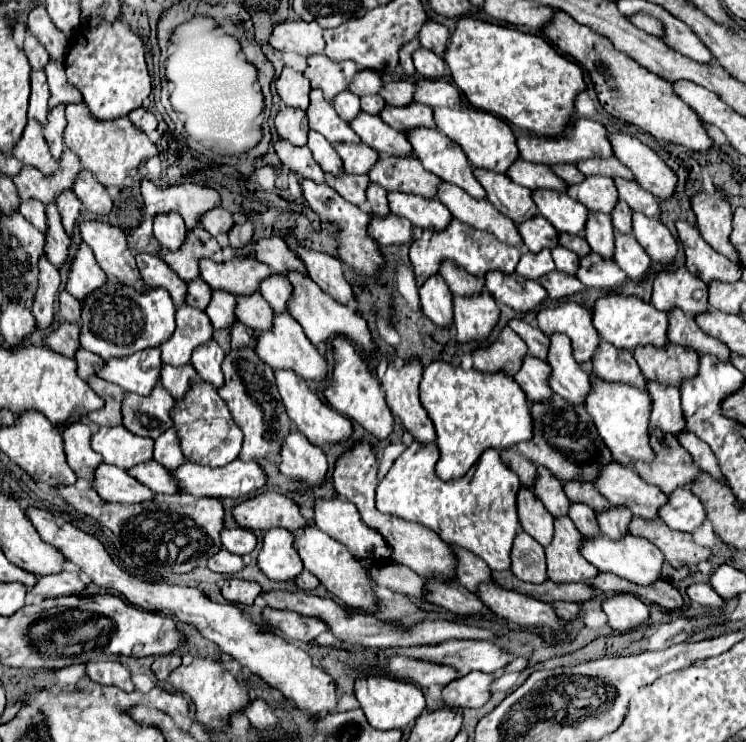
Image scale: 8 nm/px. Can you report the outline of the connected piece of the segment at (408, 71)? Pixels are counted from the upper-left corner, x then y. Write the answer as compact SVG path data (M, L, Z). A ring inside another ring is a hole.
M412 40L408 44L402 46L400 50L400 66L402 66L402 72L408 76L408 78L414 78L416 76L416 70L414 70L414 64L412 64L412 54L420 48L420 40Z

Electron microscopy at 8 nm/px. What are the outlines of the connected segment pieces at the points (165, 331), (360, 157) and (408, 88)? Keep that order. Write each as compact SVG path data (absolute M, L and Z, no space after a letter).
M108 280L106 286L90 294L82 306L80 344L84 350L90 350L104 360L128 358L138 350L162 346L162 342L166 342L176 330L176 308L168 290L146 288L146 294L138 294L120 282Z
M340 142L334 146L338 156L344 162L344 170L348 174L368 174L370 168L378 162L378 152L366 144L346 144Z
M398 80L398 82L384 82L380 96L384 98L386 104L390 106L410 106L410 102L414 102L414 84L408 80Z

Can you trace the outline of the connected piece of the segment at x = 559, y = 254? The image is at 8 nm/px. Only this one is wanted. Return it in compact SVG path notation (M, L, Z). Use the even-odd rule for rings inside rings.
M560 246L560 248L554 248L552 258L554 258L554 262L556 262L556 270L560 270L560 272L564 272L564 274L570 274L570 276L576 274L580 258L578 258L574 252L570 252L570 250L566 250L566 248Z

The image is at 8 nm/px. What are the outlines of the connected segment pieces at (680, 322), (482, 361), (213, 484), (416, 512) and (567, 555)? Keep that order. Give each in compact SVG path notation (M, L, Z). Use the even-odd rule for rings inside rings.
M674 310L674 314L670 314L668 340L676 346L696 350L698 356L710 354L710 356L716 356L720 362L730 362L730 350L722 342L704 334L698 328L696 320L682 314L682 310Z
M506 326L494 344L482 346L472 354L474 370L488 374L504 372L506 376L514 376L520 370L526 354L528 346L524 346L522 338L518 338L518 334Z
M234 460L222 468L206 468L206 466L198 466L198 464L182 464L180 470L174 470L174 476L178 480L182 480L182 486L186 486L186 492L194 494L194 496L210 496L210 498L250 498L254 496L258 490L262 490L268 482L262 466L258 462L242 462L242 460Z
M412 442L396 458L392 468L384 476L384 480L378 484L378 488L376 488L376 508L382 514L398 516L406 522L418 522L418 524L434 530L446 544L458 546L458 548L464 548L464 550L476 554L478 558L482 558L496 572L508 570L510 562L512 562L510 560L512 542L514 542L514 538L518 534L518 528L520 528L517 510L517 494L520 490L518 476L502 464L498 450L486 450L486 454L482 454L482 458L476 462L476 468L472 468L472 472L468 472L466 476L462 476L460 480L454 480L454 482L442 482L434 474L436 460L438 460L438 446L436 444L422 446L418 442Z
M558 518L554 522L554 540L546 548L548 578L552 582L590 582L598 576L598 570L580 554L582 542L584 536L570 518Z

